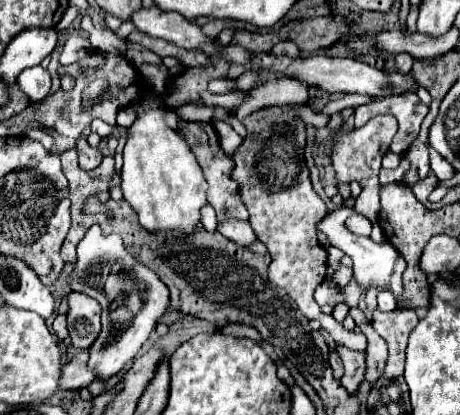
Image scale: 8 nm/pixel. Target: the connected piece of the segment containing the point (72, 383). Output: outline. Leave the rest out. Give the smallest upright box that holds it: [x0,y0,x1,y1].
[58,349,96,389]

